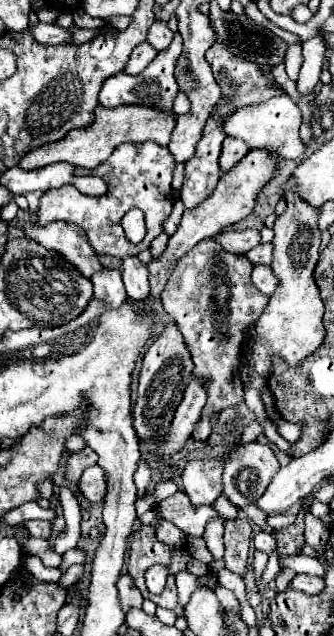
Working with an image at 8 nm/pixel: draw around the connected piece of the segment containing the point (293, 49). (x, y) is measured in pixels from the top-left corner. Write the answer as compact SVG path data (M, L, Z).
M296 42L296 44L290 44L286 50L286 72L292 80L298 78L300 66L302 66L302 46L300 42Z

